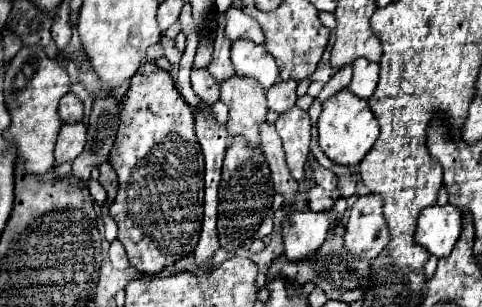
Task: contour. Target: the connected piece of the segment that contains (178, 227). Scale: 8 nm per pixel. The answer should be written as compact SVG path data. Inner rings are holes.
M142 65L130 81L120 111L120 127L110 151L110 165L118 175L118 195L110 205L110 217L118 223L118 241L126 247L130 265L140 273L156 275L164 267L190 255L200 239L204 213L204 157L194 133L194 113L180 97L168 71L158 65ZM148 205L174 205L168 209L148 209Z

